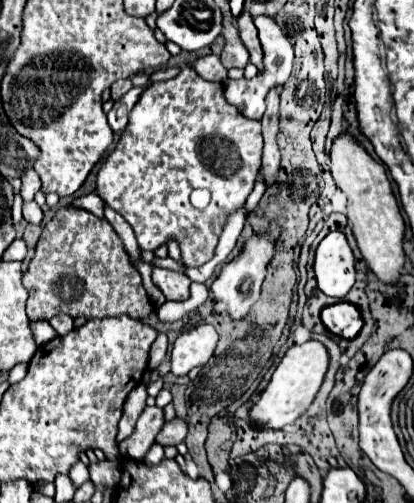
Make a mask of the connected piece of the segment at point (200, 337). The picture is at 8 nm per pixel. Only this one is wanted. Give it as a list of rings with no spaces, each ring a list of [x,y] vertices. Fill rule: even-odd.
[[[198,325],[186,333],[182,333],[172,347],[170,363],[172,373],[182,377],[188,375],[194,367],[204,367],[208,359],[214,355],[218,343],[218,333],[212,325]]]

